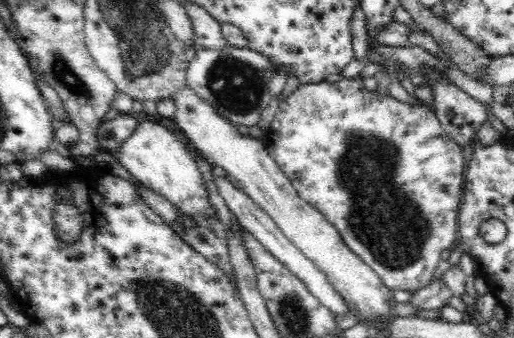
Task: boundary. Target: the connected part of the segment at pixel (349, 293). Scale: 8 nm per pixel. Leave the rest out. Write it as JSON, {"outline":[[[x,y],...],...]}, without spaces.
{"outline":[[[181,44],[181,47],[183,47],[183,55],[185,55],[187,68],[185,68],[183,82],[179,84],[177,92],[173,94],[173,98],[171,99],[175,105],[175,117],[173,119],[185,136],[187,136],[187,139],[195,145],[197,151],[200,151],[213,166],[221,167],[227,172],[228,178],[233,177],[241,183],[244,194],[249,196],[256,206],[259,206],[259,208],[273,219],[281,229],[281,232],[313,262],[313,265],[317,269],[321,270],[327,276],[327,281],[337,289],[337,292],[345,299],[345,302],[354,312],[360,314],[360,316],[366,316],[366,318],[383,318],[387,314],[393,314],[393,310],[391,310],[393,308],[393,302],[389,302],[391,300],[391,296],[389,295],[390,290],[387,287],[383,287],[382,281],[357,255],[353,254],[351,249],[345,246],[341,235],[337,233],[335,227],[325,221],[325,218],[317,210],[314,210],[297,195],[293,185],[290,184],[290,180],[279,169],[279,166],[267,151],[265,140],[261,137],[255,137],[250,134],[245,135],[240,132],[238,129],[239,126],[233,125],[228,118],[220,114],[220,111],[215,106],[208,102],[208,100],[203,100],[192,90],[192,86],[188,85],[186,74],[190,62],[196,57],[197,46],[195,45],[195,48],[192,48],[192,46]]]}

